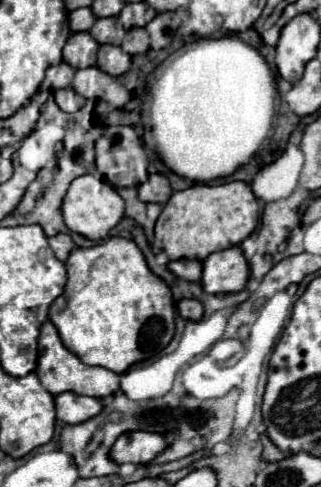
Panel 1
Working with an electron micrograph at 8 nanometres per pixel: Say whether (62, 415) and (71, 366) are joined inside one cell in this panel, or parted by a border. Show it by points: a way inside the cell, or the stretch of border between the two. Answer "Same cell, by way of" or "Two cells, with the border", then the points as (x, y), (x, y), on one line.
Two cells, with the border (54, 396), (59, 395), (59, 393), (71, 392), (76, 393), (80, 396), (96, 397), (97, 399), (104, 401)

